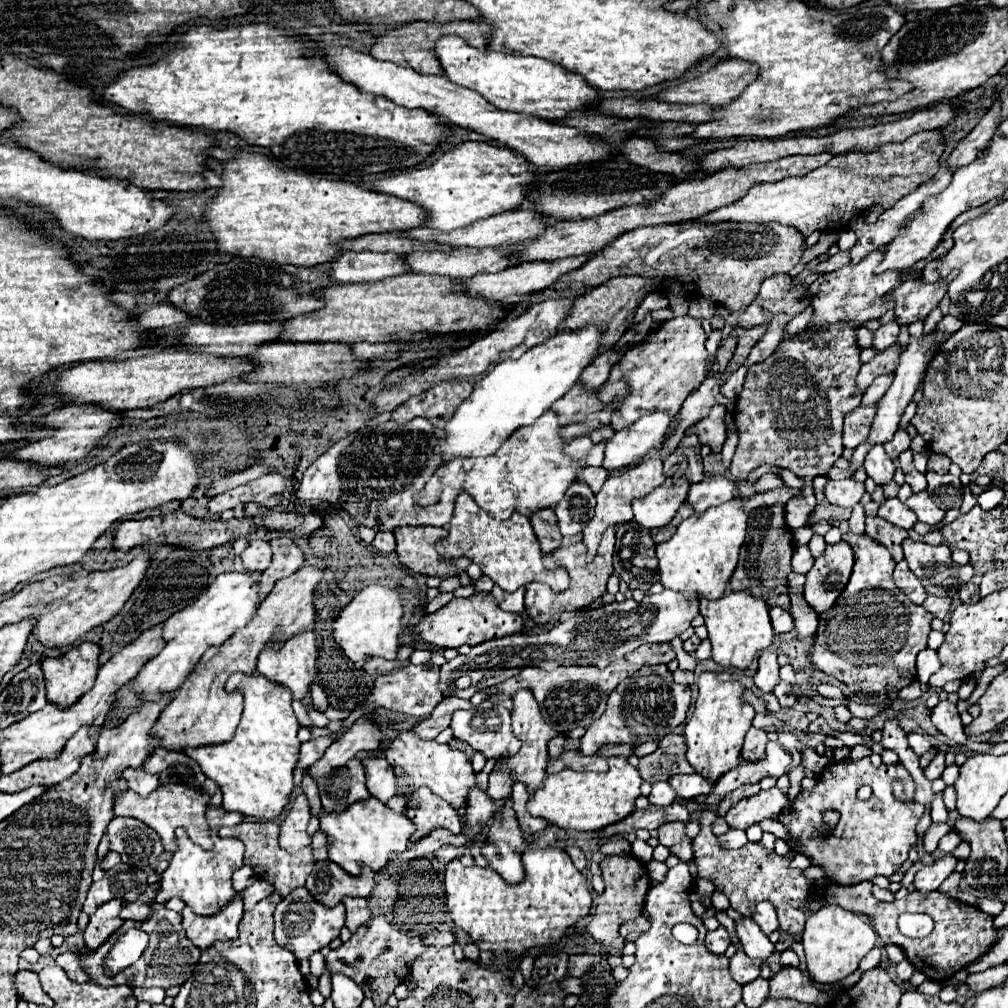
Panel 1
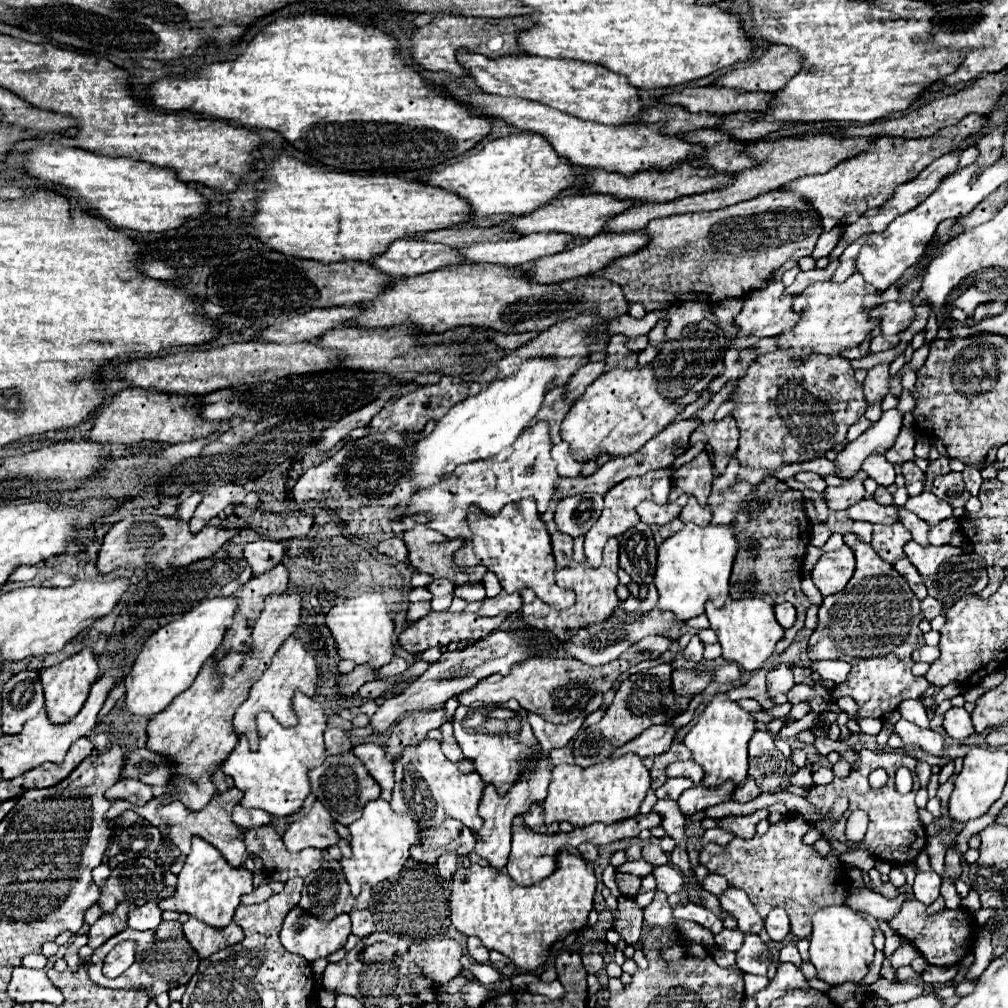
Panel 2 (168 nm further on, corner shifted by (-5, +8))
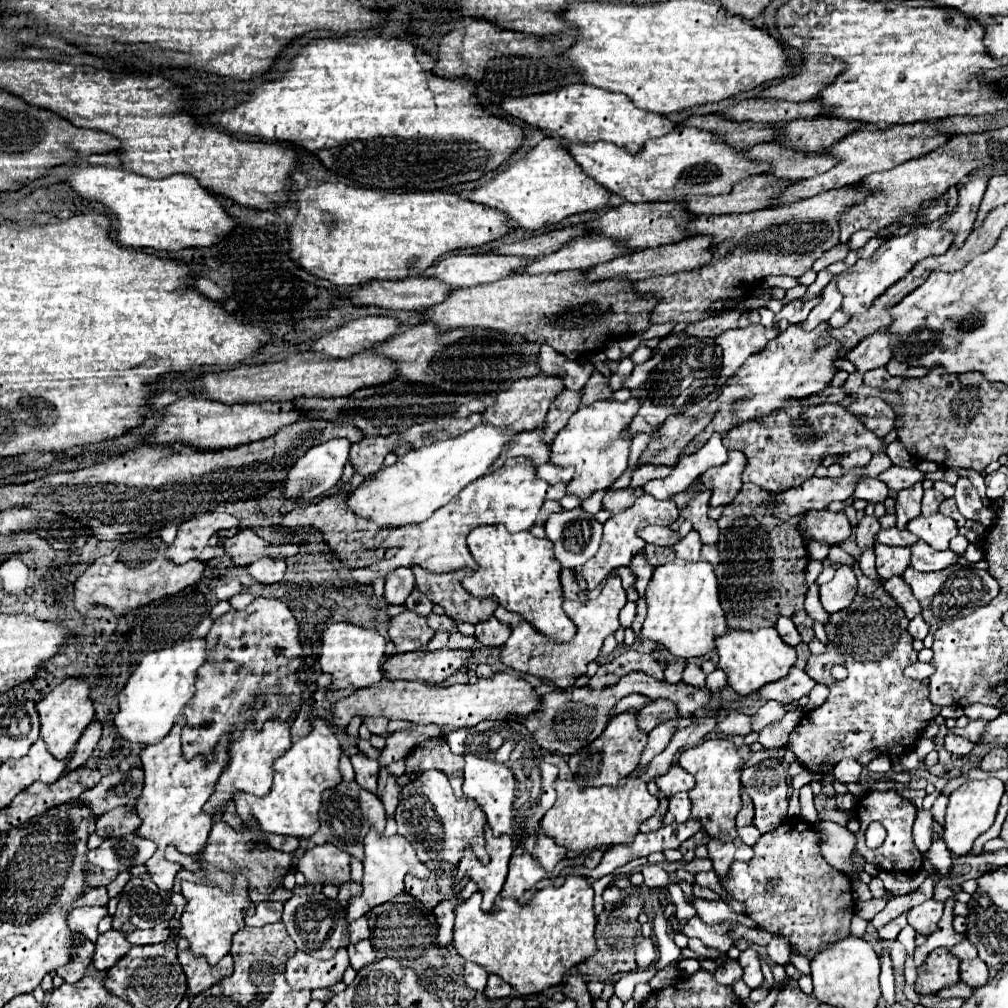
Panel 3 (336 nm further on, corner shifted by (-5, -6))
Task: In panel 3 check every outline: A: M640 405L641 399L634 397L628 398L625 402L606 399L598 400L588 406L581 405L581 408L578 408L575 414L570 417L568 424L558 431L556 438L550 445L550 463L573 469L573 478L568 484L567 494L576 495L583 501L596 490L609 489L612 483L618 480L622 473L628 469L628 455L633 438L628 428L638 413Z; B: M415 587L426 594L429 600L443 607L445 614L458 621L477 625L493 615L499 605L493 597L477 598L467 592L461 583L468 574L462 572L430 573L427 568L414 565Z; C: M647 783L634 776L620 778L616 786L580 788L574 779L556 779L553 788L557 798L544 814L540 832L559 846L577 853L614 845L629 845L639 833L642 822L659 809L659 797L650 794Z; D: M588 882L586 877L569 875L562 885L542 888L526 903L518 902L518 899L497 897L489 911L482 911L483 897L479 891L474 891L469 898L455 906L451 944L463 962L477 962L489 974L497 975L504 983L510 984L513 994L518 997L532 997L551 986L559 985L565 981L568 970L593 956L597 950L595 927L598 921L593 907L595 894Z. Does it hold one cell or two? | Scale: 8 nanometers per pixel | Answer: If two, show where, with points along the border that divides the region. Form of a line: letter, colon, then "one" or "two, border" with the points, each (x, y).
A: one
B: one
C: one
D: one

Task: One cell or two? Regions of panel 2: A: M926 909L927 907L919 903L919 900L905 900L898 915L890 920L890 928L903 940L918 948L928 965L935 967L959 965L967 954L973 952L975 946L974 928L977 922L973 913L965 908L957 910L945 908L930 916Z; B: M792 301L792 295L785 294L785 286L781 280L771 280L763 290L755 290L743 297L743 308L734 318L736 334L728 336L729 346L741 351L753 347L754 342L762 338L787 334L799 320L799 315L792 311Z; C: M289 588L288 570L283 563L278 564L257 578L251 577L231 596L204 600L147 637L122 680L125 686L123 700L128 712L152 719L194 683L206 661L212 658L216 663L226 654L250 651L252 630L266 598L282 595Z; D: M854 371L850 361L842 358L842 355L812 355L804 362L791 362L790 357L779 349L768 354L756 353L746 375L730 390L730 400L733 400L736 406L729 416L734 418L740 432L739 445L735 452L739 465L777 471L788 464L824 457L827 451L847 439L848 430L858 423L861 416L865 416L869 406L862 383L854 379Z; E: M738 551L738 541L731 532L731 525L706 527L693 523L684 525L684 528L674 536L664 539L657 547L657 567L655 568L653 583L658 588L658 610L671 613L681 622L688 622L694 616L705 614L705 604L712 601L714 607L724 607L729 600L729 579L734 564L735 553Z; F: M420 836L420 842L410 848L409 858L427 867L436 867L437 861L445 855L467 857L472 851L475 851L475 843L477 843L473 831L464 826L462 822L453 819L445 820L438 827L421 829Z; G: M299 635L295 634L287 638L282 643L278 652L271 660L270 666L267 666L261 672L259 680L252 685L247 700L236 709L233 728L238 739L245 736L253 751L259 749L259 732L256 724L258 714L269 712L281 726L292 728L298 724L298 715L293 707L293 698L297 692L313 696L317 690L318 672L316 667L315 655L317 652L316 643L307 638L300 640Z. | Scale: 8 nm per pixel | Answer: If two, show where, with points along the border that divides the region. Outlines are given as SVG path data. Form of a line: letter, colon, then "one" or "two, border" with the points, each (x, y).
A: one
B: one
C: two, border (230, 596), (236, 601), (236, 607), (231, 621), (212, 657)
D: one
E: one
F: one
G: one

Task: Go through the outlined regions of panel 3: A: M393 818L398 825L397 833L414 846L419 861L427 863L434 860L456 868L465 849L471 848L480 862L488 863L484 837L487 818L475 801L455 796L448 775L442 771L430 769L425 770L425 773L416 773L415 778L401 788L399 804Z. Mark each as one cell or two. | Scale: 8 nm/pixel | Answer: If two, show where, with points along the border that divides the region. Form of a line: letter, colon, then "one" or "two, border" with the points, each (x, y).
A: one

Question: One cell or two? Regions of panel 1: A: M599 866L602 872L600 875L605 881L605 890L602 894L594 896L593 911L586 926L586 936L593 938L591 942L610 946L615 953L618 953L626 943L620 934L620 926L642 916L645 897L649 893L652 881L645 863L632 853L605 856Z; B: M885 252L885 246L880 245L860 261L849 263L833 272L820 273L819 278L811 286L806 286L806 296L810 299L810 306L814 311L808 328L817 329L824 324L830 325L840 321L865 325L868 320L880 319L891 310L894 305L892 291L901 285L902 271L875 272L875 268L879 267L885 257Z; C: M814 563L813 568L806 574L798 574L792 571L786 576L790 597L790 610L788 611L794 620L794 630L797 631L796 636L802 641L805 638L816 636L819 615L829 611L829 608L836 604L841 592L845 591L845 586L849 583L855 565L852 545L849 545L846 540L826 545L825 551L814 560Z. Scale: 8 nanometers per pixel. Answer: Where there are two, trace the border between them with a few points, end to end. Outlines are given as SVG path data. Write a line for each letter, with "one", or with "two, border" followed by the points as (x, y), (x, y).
A: one
B: one
C: two, border (806, 574), (802, 594), (805, 602), (818, 615)

